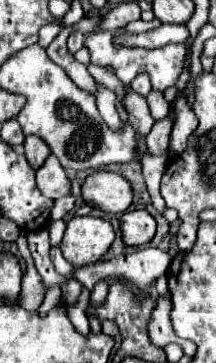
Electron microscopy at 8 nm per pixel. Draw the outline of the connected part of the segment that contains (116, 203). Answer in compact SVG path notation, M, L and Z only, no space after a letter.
M98 170L82 184L82 198L88 206L100 208L110 214L126 212L132 204L130 182L114 172Z

